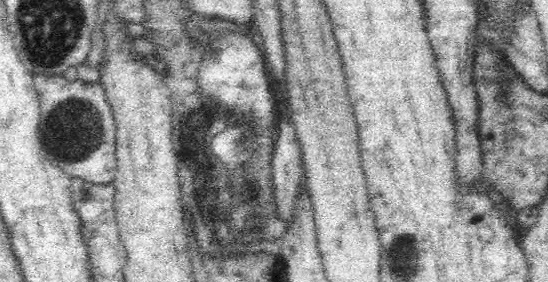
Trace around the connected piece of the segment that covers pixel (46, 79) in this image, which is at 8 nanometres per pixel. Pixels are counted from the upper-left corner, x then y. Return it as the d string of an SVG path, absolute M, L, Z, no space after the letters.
M62 73L32 74L41 105L39 123L42 146L51 163L74 179L104 184L115 179L119 170L116 153L118 124L114 108L101 80L67 80Z

